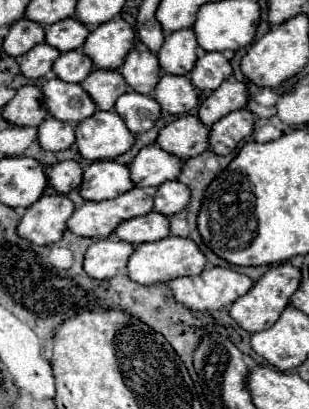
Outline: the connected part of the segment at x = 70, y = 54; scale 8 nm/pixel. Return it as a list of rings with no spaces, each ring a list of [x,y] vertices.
[[[77,49],[63,53],[53,65],[55,75],[67,83],[81,83],[91,73],[91,69],[93,69],[91,59]]]

